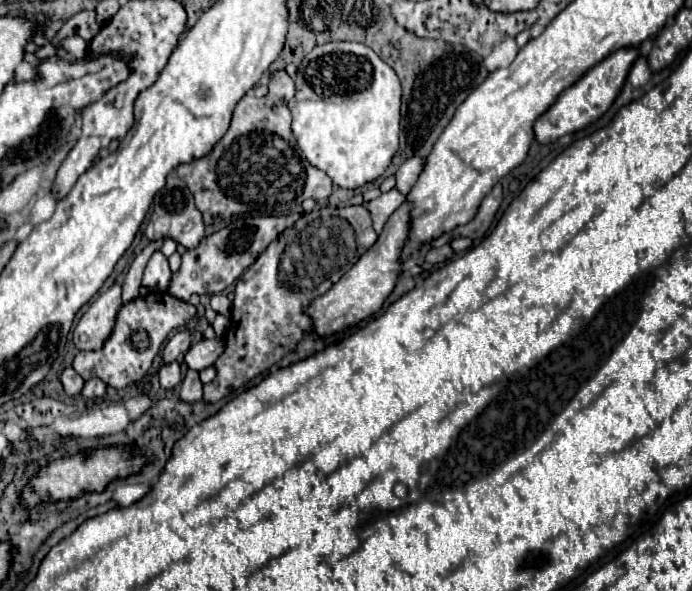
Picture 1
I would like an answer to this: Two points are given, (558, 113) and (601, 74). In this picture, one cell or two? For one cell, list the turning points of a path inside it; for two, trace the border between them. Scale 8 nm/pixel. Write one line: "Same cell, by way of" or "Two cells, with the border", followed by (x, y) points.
Same cell, by way of (592, 76)

